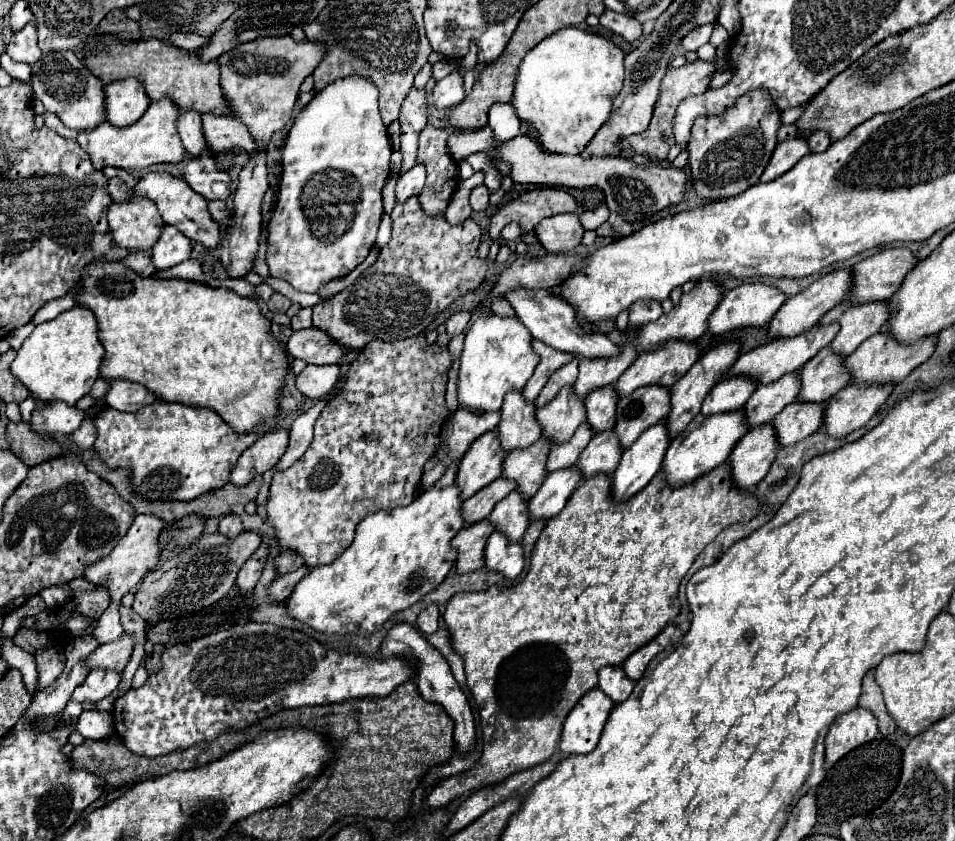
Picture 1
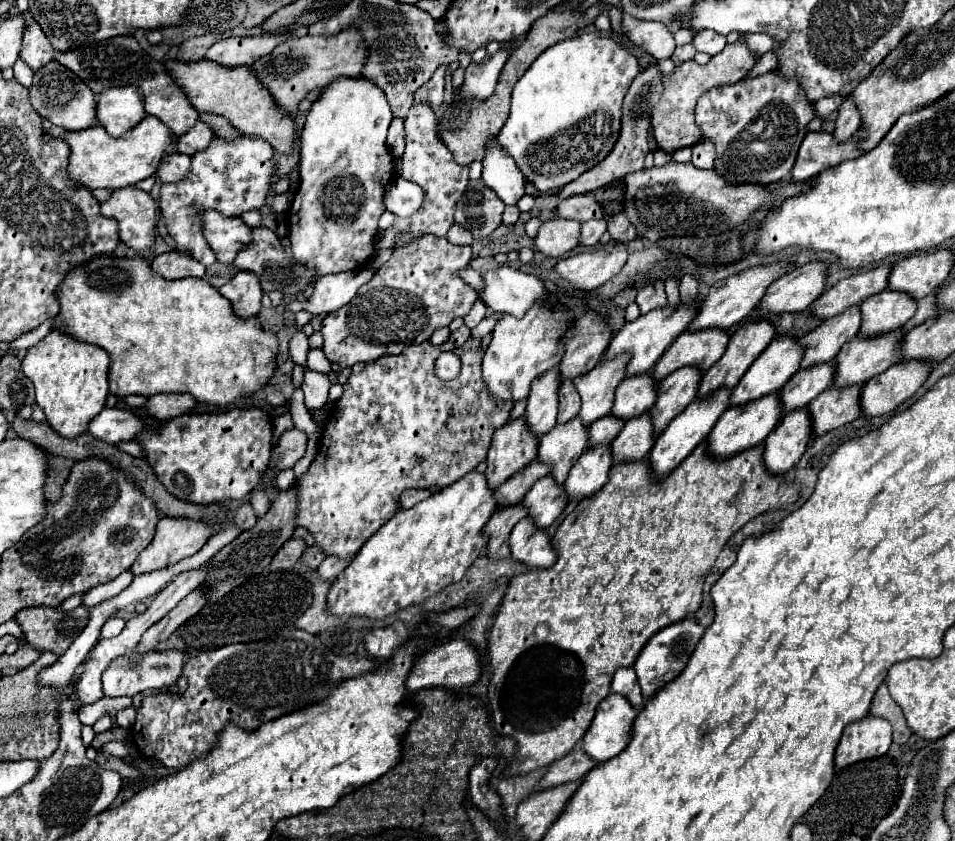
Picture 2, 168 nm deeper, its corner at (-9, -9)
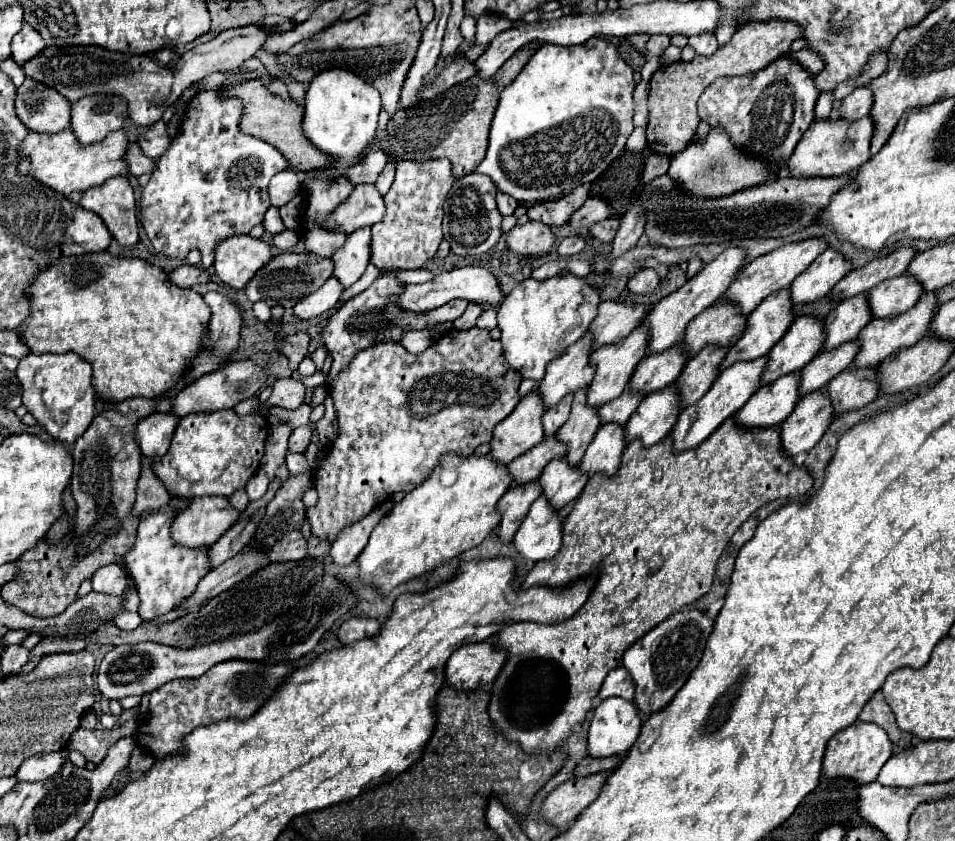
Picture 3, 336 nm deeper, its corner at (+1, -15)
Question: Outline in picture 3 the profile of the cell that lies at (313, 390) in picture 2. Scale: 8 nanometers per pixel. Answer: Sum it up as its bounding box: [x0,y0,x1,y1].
[267,379,305,409]

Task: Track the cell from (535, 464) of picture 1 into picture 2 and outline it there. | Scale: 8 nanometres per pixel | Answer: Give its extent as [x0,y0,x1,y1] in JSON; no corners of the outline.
[537,417,585,485]

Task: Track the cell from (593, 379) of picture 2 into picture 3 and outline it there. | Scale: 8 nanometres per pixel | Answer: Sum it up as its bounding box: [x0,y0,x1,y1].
[587,325,649,407]

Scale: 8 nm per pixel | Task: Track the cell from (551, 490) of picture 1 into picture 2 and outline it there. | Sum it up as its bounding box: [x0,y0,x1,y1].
[563,445,613,503]

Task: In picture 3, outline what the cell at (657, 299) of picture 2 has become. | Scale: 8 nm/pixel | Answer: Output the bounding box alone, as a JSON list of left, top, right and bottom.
[627,269,659,295]

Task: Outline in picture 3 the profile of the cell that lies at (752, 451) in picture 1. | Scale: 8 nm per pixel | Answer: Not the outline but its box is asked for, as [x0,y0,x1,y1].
[781,389,835,457]

